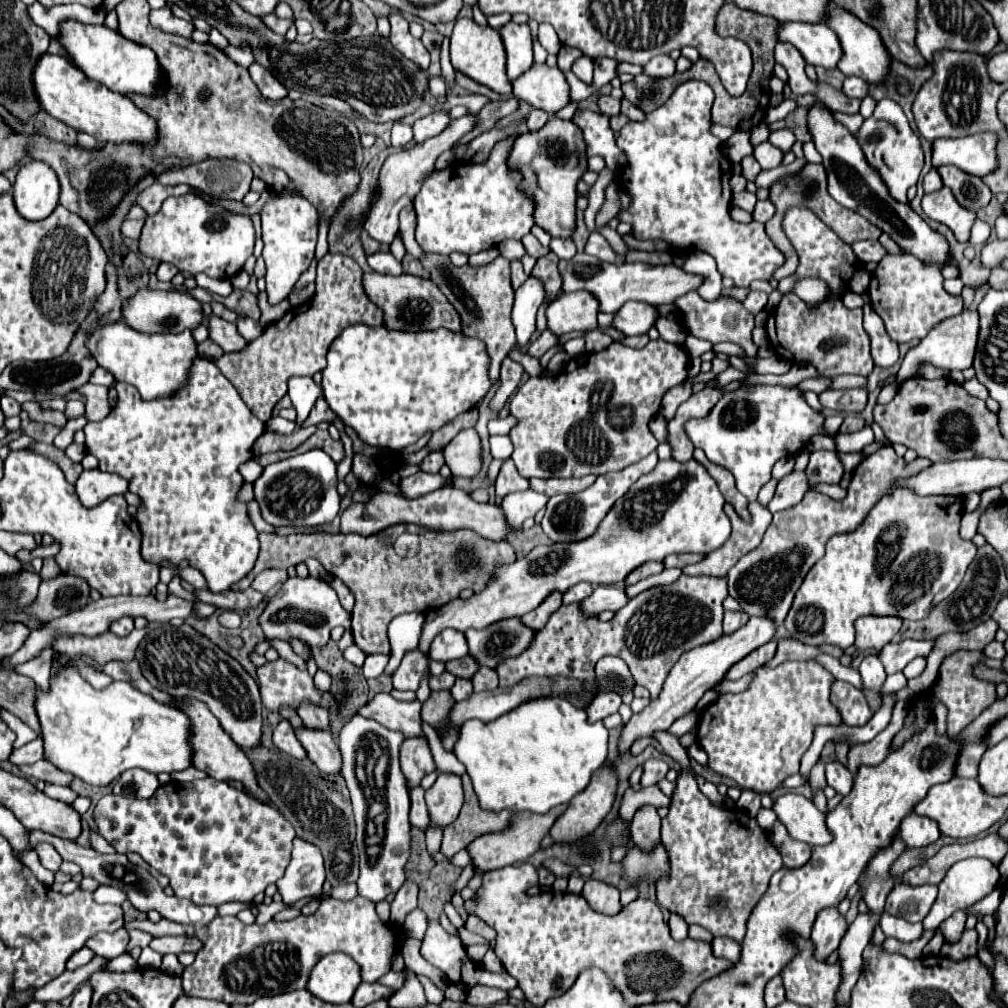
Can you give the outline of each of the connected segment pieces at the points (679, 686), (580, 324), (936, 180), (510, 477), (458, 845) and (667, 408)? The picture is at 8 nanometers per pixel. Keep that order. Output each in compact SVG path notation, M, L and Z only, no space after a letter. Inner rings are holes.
M750 617L750 621L746 625L742 625L738 631L734 631L732 635L722 635L712 643L706 643L706 645L700 645L700 647L694 647L694 649L686 651L678 659L678 663L670 669L660 695L656 699L652 699L650 705L642 713L634 715L628 725L624 725L624 731L622 731L622 737L620 737L620 751L626 751L634 743L634 739L638 739L638 737L650 737L654 731L670 729L670 725L676 719L680 719L682 715L690 713L696 707L696 703L702 699L702 695L712 685L716 685L718 681L724 679L726 671L736 661L740 661L742 657L746 657L748 653L758 649L760 645L768 643L774 635L776 635L776 623L772 619Z
M586 291L572 295L560 295L546 309L548 329L554 335L564 335L572 331L592 331L598 329L598 303Z
M932 169L930 173L924 175L922 187L924 187L924 193L932 193L932 191L938 191L942 187L942 179L940 179L940 175L938 175L936 169Z
M506 459L498 473L498 479L496 479L496 501L500 503L504 495L508 495L512 491L524 491L524 489L528 489L528 481L524 477L520 477L514 463L510 459Z
M462 775L464 781L464 807L460 811L460 815L456 817L454 823L444 827L444 839L442 839L442 853L446 857L456 855L460 849L468 847L468 843L472 843L472 839L486 835L486 833L496 833L496 831L504 831L510 827L510 819L512 813L510 811L486 811L480 807L478 797L472 789L472 781L468 775Z
M688 380L666 392L662 399L659 413L670 419L678 407L692 395L692 384Z

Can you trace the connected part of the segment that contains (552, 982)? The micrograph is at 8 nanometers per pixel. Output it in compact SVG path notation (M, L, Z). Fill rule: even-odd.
M530 863L488 871L488 875L482 875L482 889L477 891L476 898L464 903L469 914L480 915L496 931L498 959L518 979L518 987L534 1007L542 1007L548 999L568 991L584 967L608 971L628 1003L636 1007L668 999L688 1003L704 981L732 967L728 959L716 959L704 941L690 937L674 941L654 901L636 899L618 915L608 917L588 907L582 895L544 891L528 897L526 889L532 887L534 873ZM672 963L676 965L674 985Z

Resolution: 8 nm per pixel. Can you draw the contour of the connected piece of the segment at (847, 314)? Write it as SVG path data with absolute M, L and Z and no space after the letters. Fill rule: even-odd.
M786 293L780 305L766 319L766 335L778 355L788 361L810 363L822 377L836 377L844 373L868 377L874 369L874 361L870 357L870 337L862 327L862 309L848 309L840 299L808 307L796 295Z

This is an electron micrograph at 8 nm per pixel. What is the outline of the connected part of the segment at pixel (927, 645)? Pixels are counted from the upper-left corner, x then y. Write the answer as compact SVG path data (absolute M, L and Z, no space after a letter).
M902 639L900 643L894 643L894 665L886 665L886 673L894 675L902 671L914 657L928 657L932 649L934 649L934 641Z

